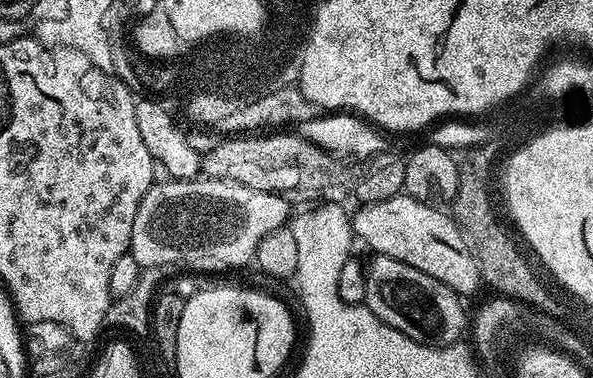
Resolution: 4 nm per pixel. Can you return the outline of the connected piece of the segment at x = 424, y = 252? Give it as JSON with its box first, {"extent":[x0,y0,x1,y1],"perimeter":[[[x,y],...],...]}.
{"extent":[352,194,478,292],"perimeter":[[[399,194],[387,200],[375,200],[361,205],[362,209],[352,216],[355,237],[362,240],[371,248],[371,253],[388,258],[396,258],[408,266],[416,266],[416,270],[424,270],[437,281],[444,282],[444,286],[453,285],[453,288],[460,288],[463,292],[468,292],[477,284],[476,270],[478,262],[474,257],[473,251],[465,237],[465,233],[458,227],[453,215],[441,212],[438,208],[433,208],[433,203],[425,200],[417,200],[407,195]]]}

